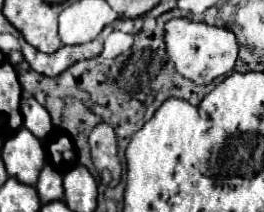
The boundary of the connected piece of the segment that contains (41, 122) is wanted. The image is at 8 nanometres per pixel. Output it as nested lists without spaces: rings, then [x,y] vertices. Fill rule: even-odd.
[[[34,97],[22,99],[20,109],[22,109],[22,117],[24,117],[24,127],[28,127],[28,131],[32,131],[38,139],[44,139],[52,131],[50,113]]]

